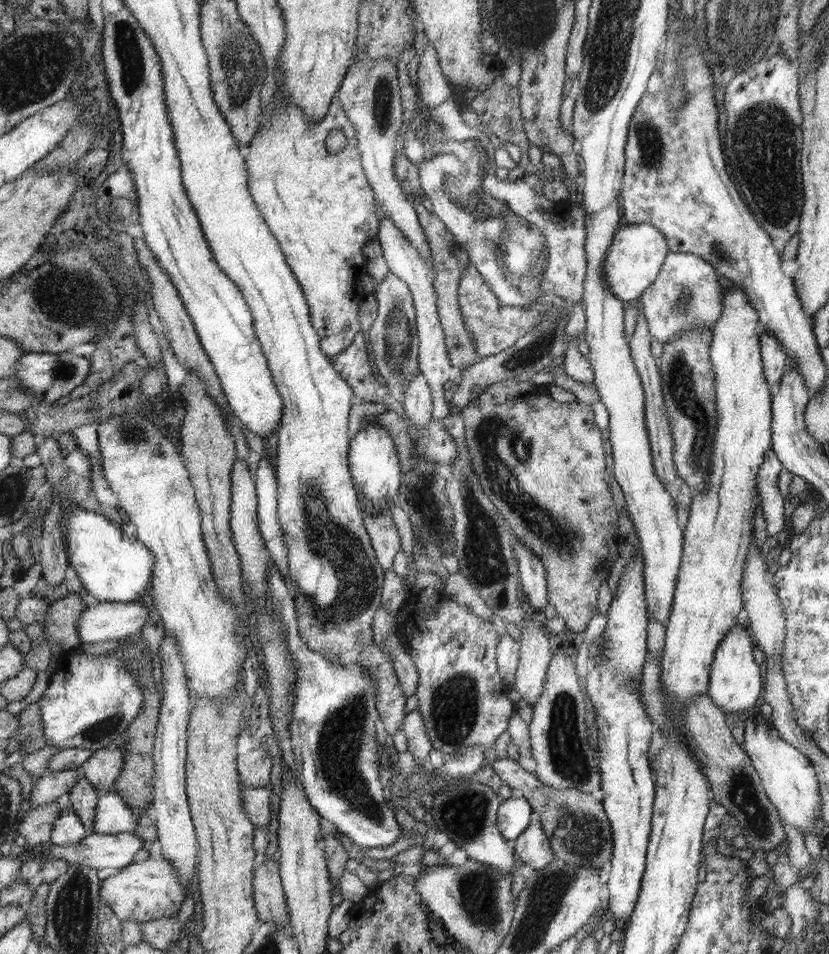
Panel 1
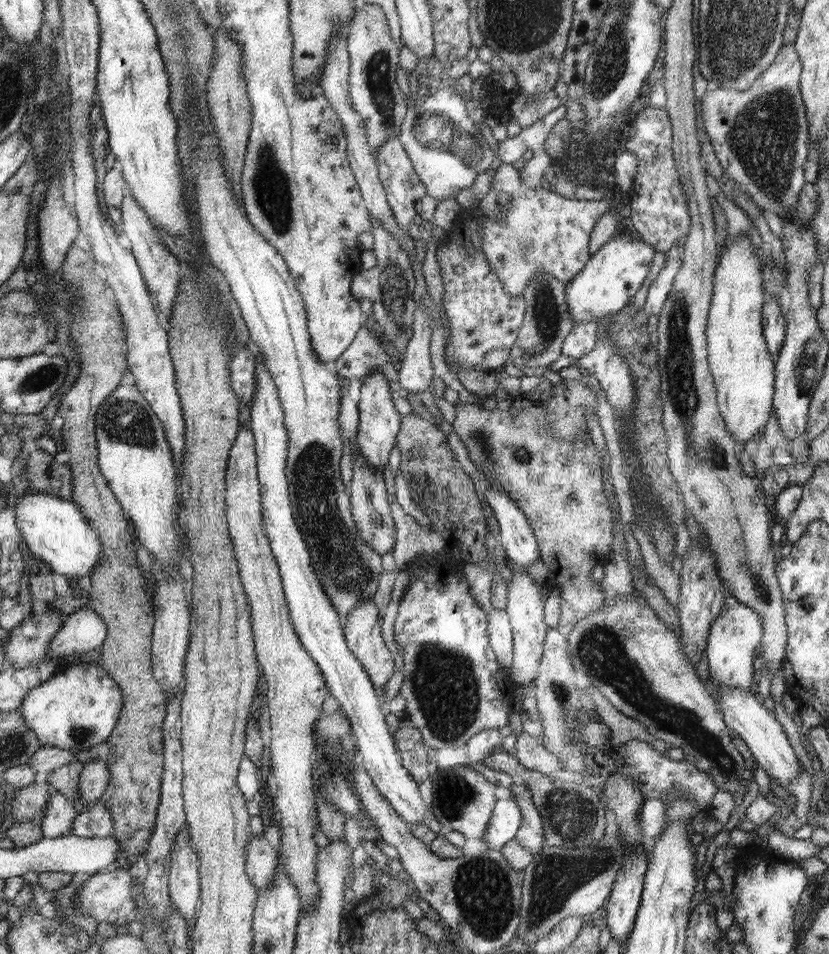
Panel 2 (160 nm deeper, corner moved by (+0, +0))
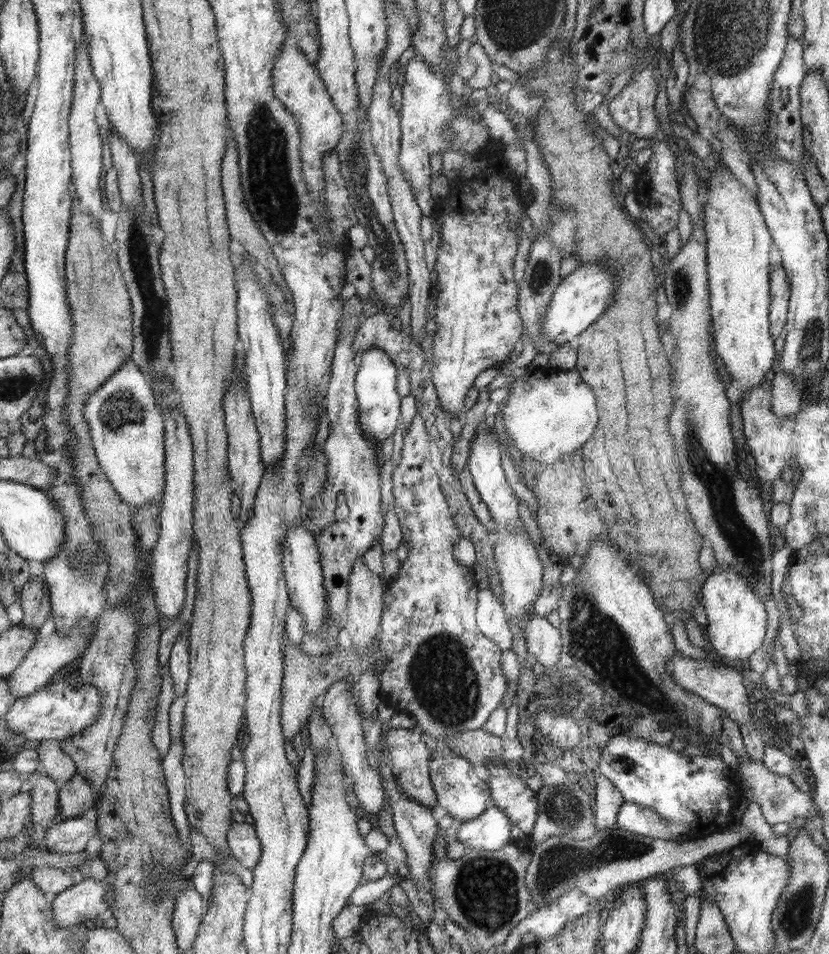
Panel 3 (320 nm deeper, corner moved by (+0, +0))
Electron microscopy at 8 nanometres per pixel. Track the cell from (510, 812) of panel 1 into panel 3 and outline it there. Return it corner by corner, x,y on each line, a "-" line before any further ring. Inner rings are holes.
493,804
475,819
462,821
456,838
466,849
496,852
512,841
511,825
509,816

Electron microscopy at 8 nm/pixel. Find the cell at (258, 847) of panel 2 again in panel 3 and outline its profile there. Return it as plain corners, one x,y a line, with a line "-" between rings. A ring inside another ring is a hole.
234,821
228,830
229,846
232,857
243,866
253,870
262,854
262,844
256,837
255,826
246,821

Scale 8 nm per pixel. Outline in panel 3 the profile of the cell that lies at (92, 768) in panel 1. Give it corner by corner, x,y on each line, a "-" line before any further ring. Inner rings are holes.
78,774
70,781
60,785
59,790
59,811
55,818
58,823
68,818
78,817
88,810
94,810
96,791
86,779

